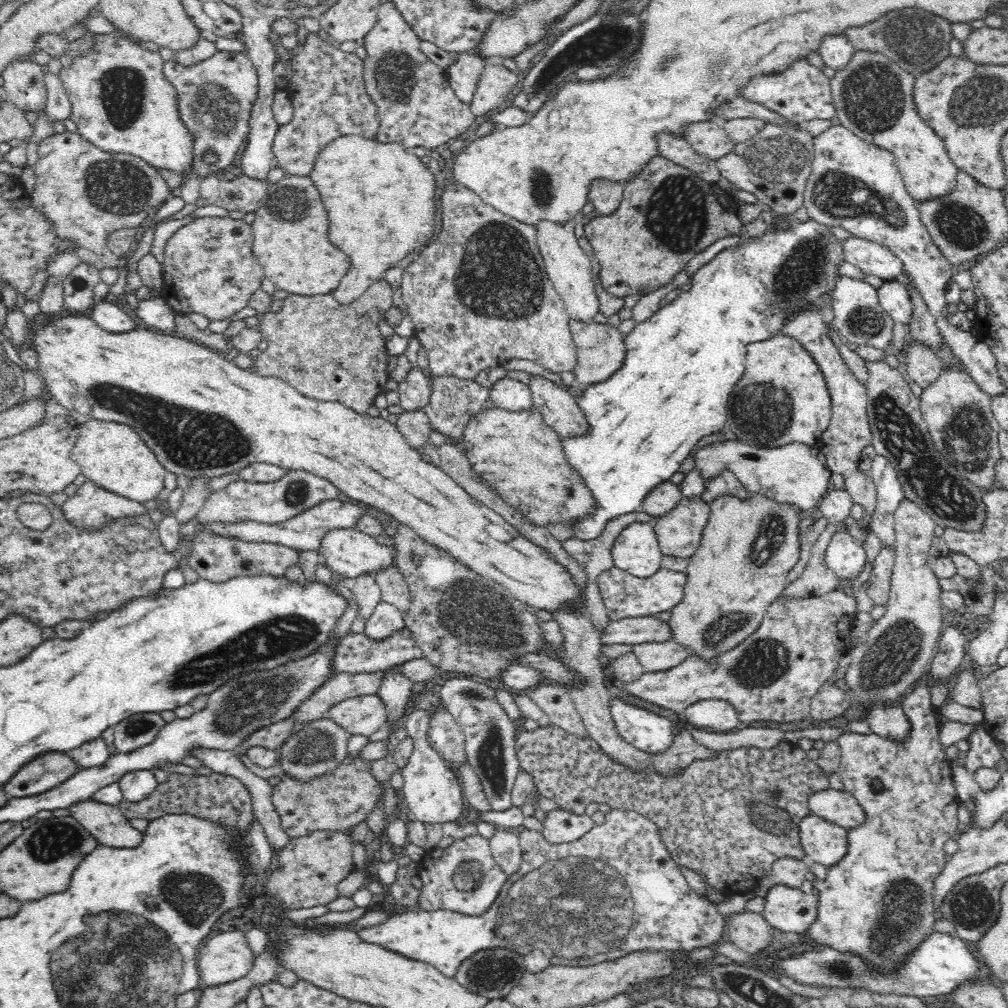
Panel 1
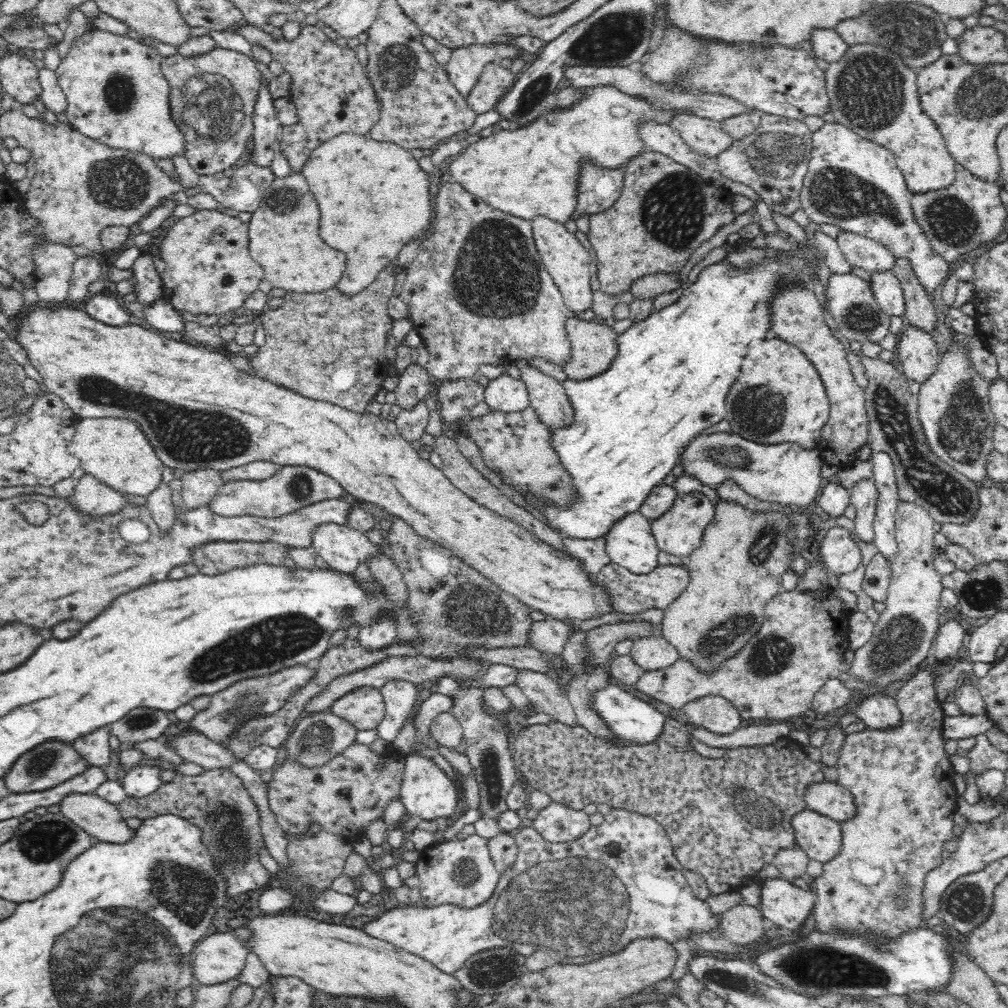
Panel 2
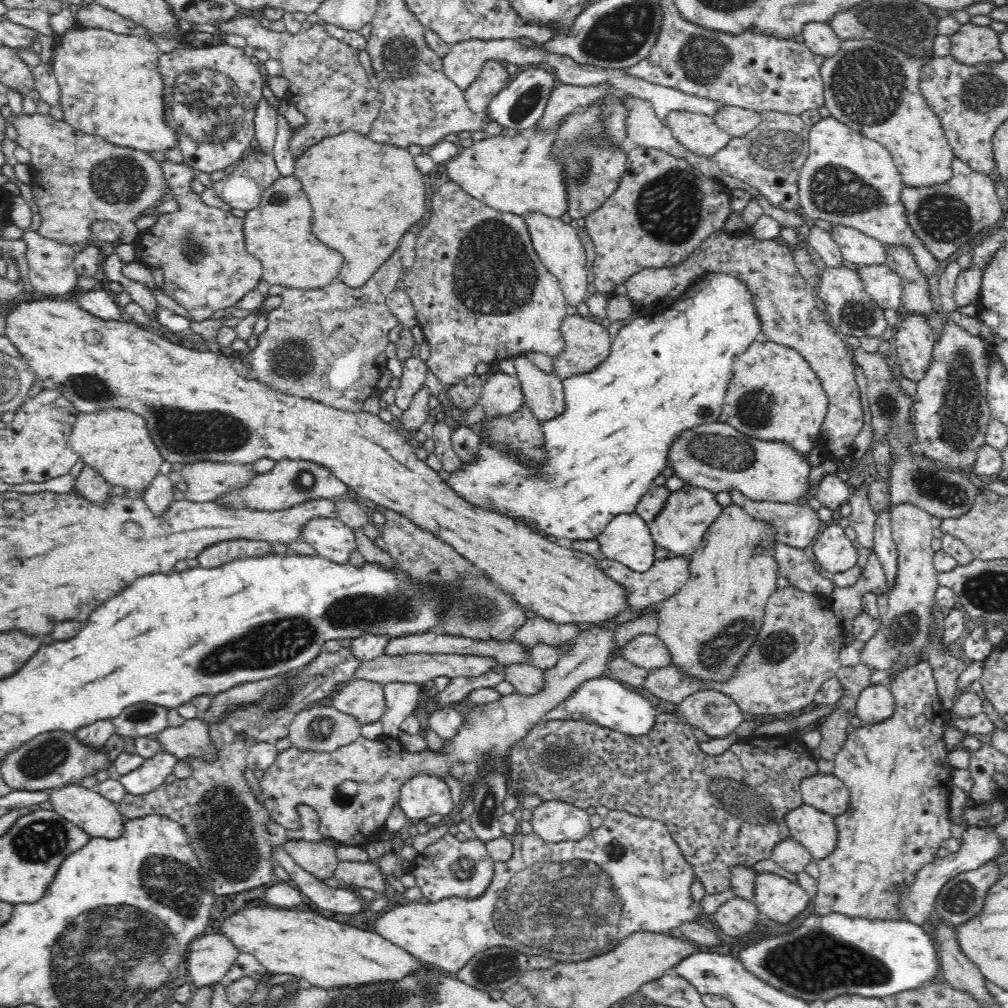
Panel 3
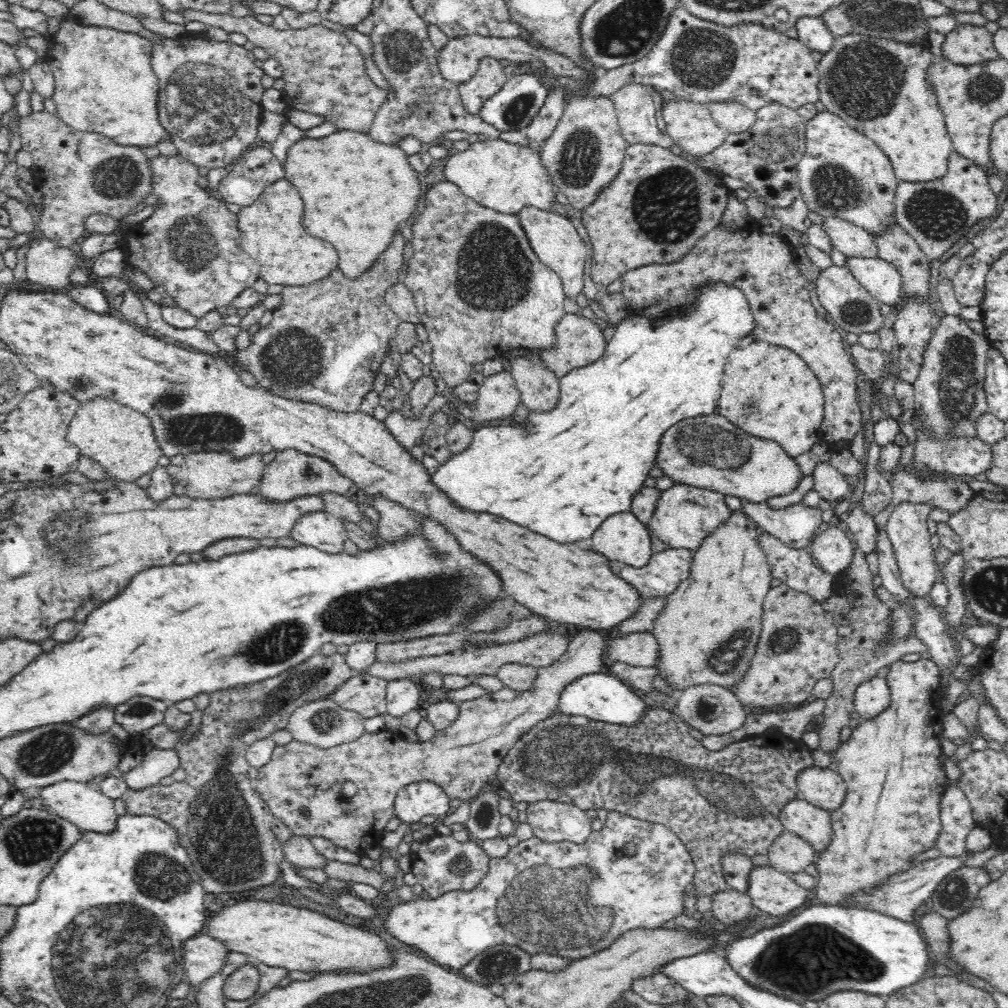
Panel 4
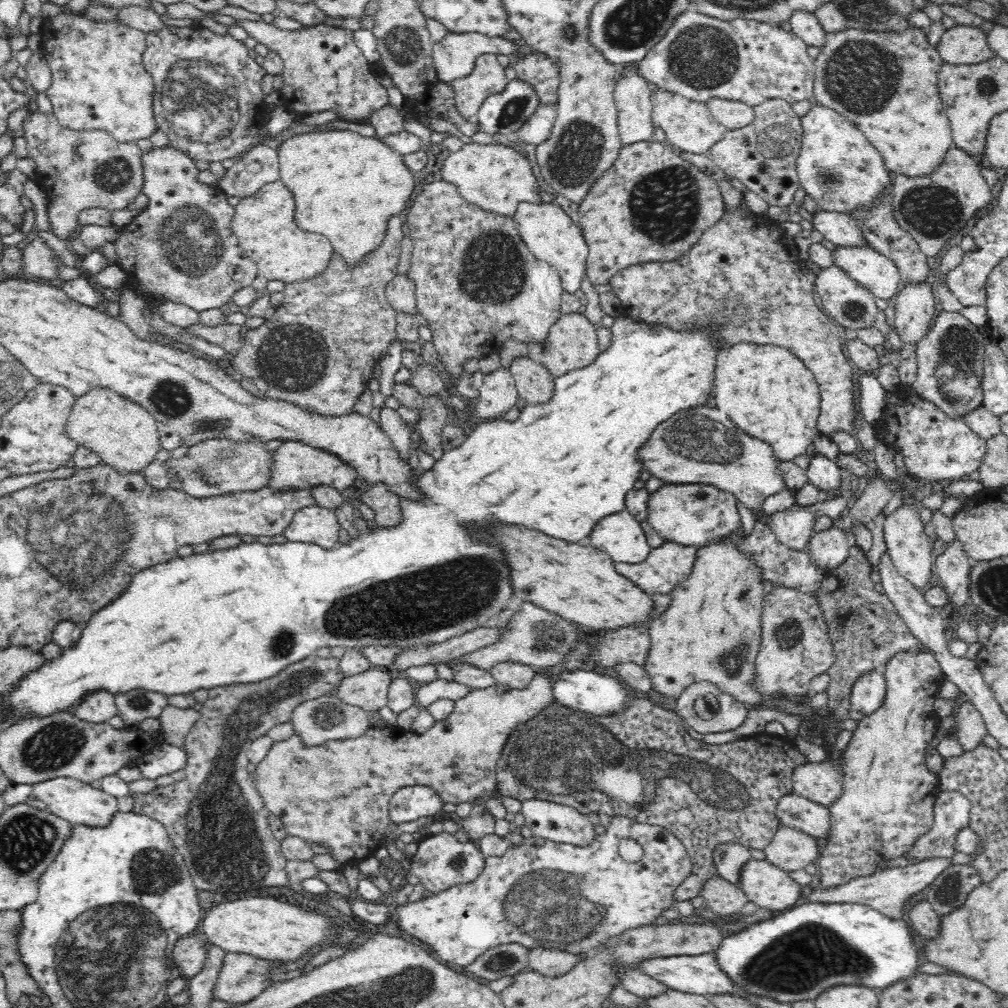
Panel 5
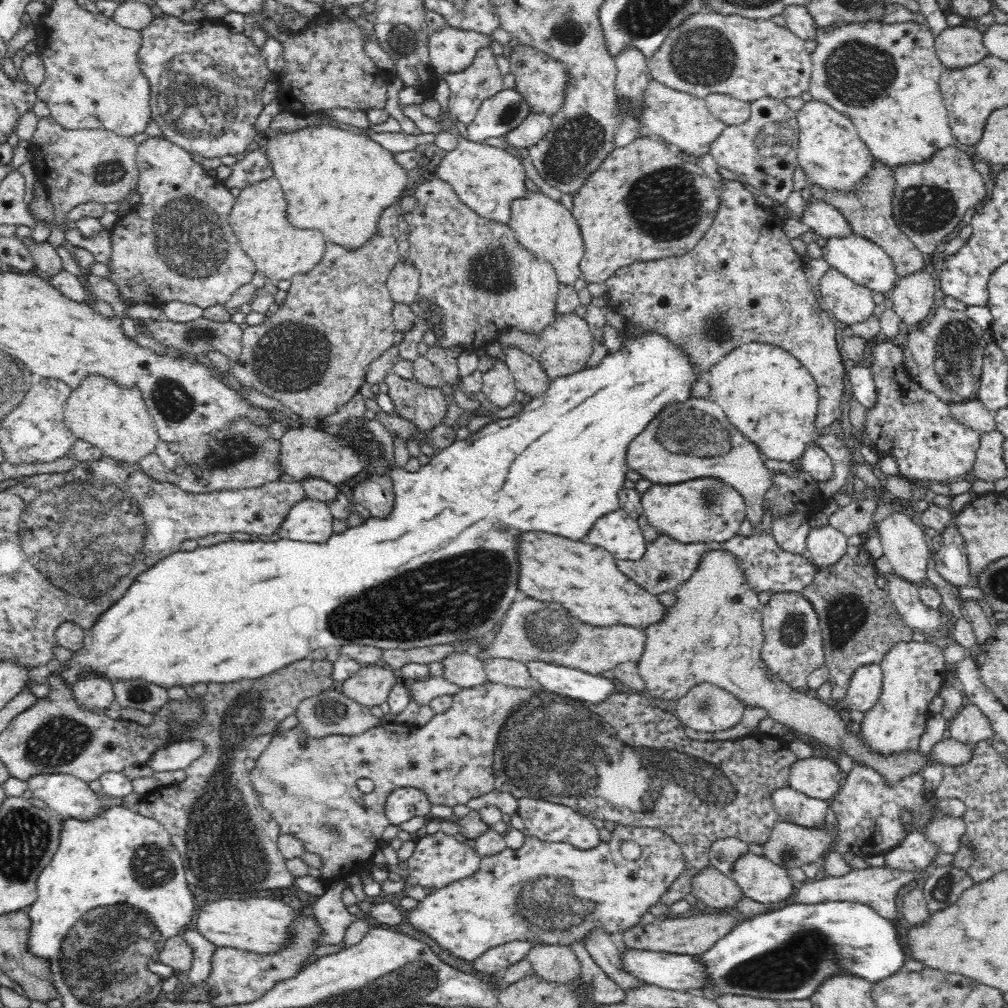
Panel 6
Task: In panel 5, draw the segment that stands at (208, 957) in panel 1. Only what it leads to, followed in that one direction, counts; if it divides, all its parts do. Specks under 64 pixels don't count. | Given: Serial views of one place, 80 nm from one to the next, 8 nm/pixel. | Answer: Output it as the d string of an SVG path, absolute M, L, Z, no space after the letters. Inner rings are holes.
M190 936L178 939L171 950L171 962L179 966L184 977L195 977L204 967L207 950L214 944L206 936Z

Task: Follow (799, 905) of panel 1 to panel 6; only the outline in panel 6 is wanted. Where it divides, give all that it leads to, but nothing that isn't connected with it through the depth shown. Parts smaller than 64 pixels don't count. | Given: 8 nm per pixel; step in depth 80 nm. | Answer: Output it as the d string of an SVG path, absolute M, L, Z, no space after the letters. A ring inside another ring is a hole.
M748 853L738 858L731 879L739 885L745 897L765 906L788 903L790 898L794 896L794 882L791 880L791 876L788 875L787 870L777 866L765 856Z

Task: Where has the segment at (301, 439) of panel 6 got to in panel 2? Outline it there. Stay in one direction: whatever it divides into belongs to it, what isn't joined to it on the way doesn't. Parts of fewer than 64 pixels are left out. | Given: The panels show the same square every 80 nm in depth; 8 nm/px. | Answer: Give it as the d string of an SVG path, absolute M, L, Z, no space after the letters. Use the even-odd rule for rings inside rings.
M281 466L280 470L266 480L230 481L220 487L208 502L211 512L216 516L232 518L234 516L254 516L277 519L298 512L300 508L310 506L321 500L340 499L345 492L330 475L318 470L301 466Z

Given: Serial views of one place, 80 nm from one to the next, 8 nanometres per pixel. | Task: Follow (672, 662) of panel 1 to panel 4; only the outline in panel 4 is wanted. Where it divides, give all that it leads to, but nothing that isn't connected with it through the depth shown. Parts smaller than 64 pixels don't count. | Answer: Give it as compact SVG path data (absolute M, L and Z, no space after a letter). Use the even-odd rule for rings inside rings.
M632 633L610 640L608 658L632 666L656 667L660 662L660 645L653 633Z

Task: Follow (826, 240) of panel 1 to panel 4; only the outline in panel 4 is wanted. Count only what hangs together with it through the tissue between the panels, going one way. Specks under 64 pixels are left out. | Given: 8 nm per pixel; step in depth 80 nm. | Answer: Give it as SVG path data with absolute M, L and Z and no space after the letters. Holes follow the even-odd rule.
M712 282L708 286L702 286L698 290L694 306L682 306L675 310L670 310L656 318L640 317L629 315L616 324L616 332L611 340L607 342L605 353L596 362L584 368L577 368L562 377L560 382L560 402L558 408L552 412L541 414L531 412L530 427L520 429L513 426L490 426L475 431L474 442L462 454L456 454L450 458L446 464L441 464L438 470L431 476L434 484L445 492L456 504L460 504L466 510L474 512L488 512L502 516L510 522L516 522L520 526L526 526L538 534L544 534L556 542L575 542L576 540L586 540L610 518L622 512L631 512L632 499L645 486L651 482L650 471L657 466L658 452L662 446L662 436L666 436L666 431L684 420L695 420L697 418L710 418L716 414L720 404L722 392L722 368L724 362L730 354L730 350L738 348L746 340L751 339L751 332L755 329L756 323L746 295L733 284L727 282Z

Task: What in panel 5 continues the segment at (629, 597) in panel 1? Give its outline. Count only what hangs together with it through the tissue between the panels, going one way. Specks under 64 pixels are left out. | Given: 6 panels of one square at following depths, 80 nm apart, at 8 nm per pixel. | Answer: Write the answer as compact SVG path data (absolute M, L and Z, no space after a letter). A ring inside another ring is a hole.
M665 541L662 546L650 549L646 560L640 564L614 563L618 574L638 585L646 594L671 594L671 592L684 582L692 572L696 560L695 546L682 546L681 544Z

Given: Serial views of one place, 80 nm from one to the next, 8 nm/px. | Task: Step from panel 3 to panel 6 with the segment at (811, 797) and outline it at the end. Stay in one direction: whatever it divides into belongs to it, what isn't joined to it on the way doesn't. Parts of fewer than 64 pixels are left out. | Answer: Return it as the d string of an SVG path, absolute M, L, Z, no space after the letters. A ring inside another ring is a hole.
M825 758L797 760L789 772L789 787L814 799L830 803L840 790L843 771Z

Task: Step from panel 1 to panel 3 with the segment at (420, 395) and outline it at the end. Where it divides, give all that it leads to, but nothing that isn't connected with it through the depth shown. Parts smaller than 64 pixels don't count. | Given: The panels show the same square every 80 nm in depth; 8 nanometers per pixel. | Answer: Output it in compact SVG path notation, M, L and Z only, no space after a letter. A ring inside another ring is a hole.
M410 357L402 364L402 377L400 387L394 392L394 403L402 411L407 410L414 400L414 396L422 390L427 379L428 368L421 359Z

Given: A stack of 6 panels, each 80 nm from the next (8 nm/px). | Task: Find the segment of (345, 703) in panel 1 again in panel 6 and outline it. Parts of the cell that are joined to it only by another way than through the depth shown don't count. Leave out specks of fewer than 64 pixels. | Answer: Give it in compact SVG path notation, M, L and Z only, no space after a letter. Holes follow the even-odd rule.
M366 665L342 681L342 693L362 706L380 706L398 680L398 673L387 666Z

